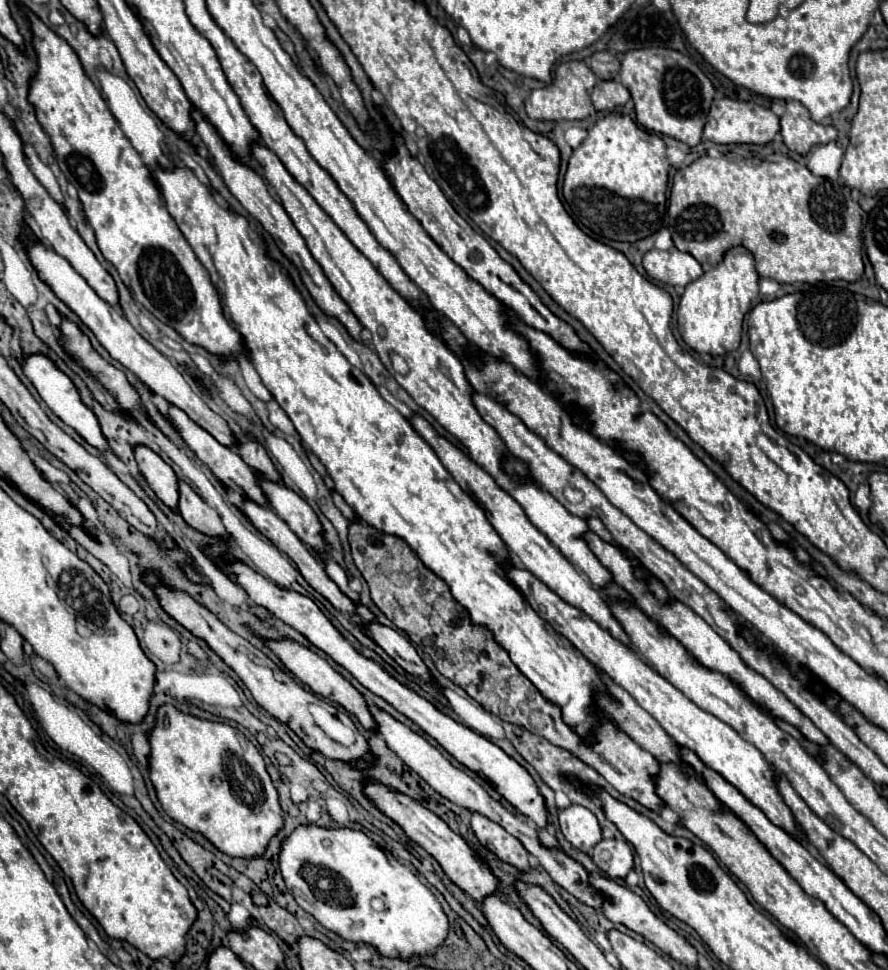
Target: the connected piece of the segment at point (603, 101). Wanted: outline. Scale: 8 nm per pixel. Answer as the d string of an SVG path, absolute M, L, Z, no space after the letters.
M599 80L591 92L591 100L597 110L613 110L623 106L629 98L629 90L617 80Z

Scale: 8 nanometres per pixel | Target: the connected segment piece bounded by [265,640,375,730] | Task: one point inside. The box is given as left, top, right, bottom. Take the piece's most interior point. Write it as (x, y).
(312, 670)

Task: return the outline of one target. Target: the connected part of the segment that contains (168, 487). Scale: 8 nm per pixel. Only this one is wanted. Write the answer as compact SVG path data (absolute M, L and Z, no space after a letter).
M145 446L135 448L135 458L141 474L145 476L157 498L173 512L179 512L179 484L173 468Z

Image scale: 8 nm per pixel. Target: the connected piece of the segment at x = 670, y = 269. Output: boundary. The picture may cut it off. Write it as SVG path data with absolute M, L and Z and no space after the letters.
M677 248L671 250L649 250L643 256L643 268L645 272L659 282L671 284L671 286L687 286L695 278L703 274L701 264L687 252L679 252Z

